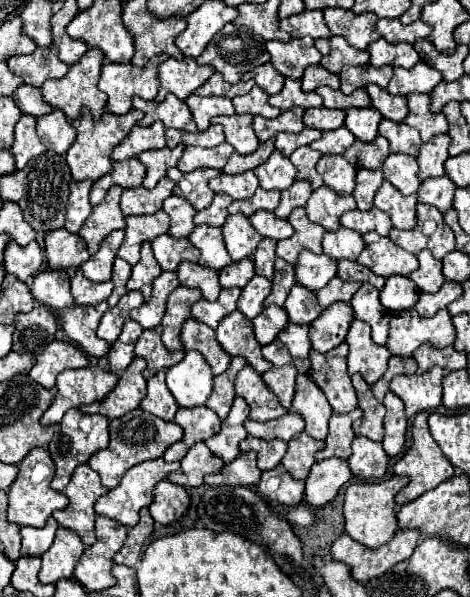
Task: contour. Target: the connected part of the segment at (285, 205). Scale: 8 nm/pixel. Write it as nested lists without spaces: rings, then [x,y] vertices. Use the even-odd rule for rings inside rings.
[[[296,180],[290,188],[286,188],[286,190],[282,192],[280,204],[278,204],[278,208],[274,210],[274,214],[276,214],[278,218],[288,218],[294,208],[306,204],[306,200],[310,198],[310,192],[312,192],[312,188],[310,188],[310,184],[308,184],[306,180],[300,180],[300,182]]]

